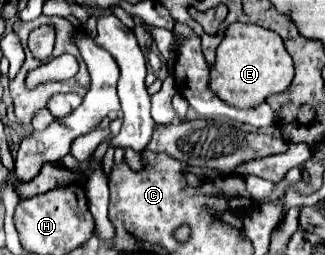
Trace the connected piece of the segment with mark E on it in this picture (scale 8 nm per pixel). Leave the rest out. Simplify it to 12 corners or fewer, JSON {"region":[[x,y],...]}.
{"region":[[231,24],[211,90],[255,108],[293,80],[279,34]]}

